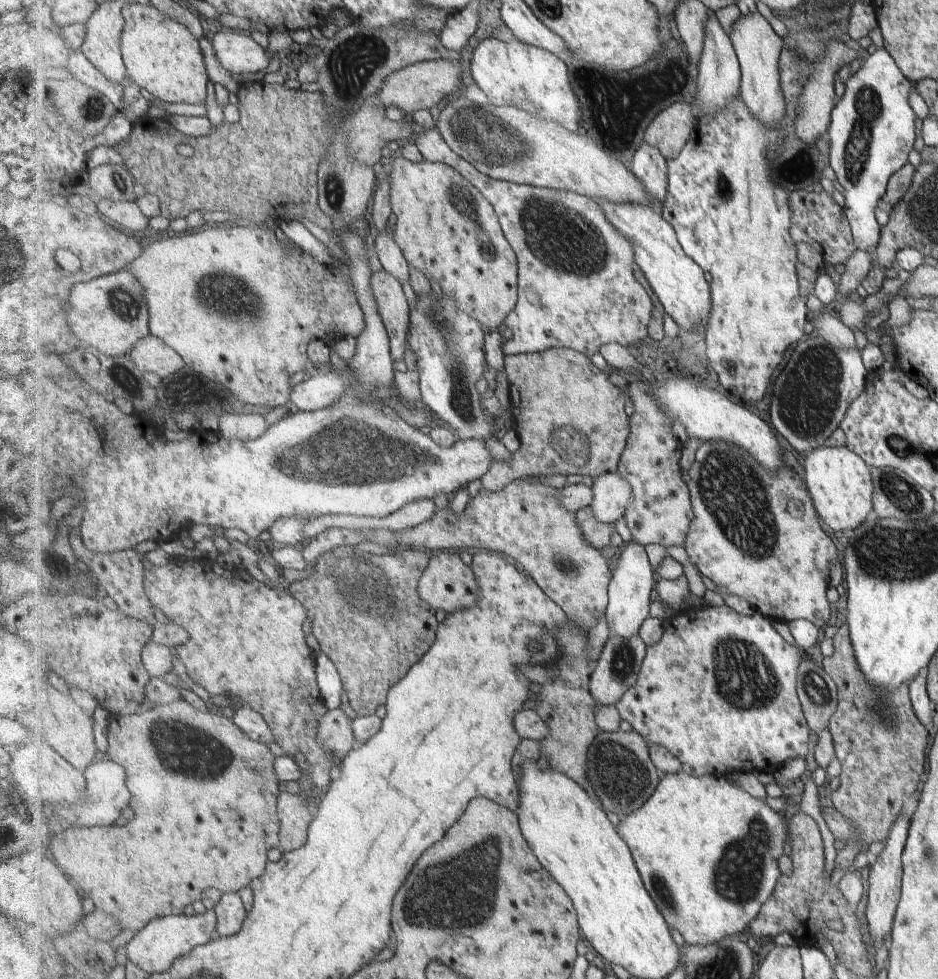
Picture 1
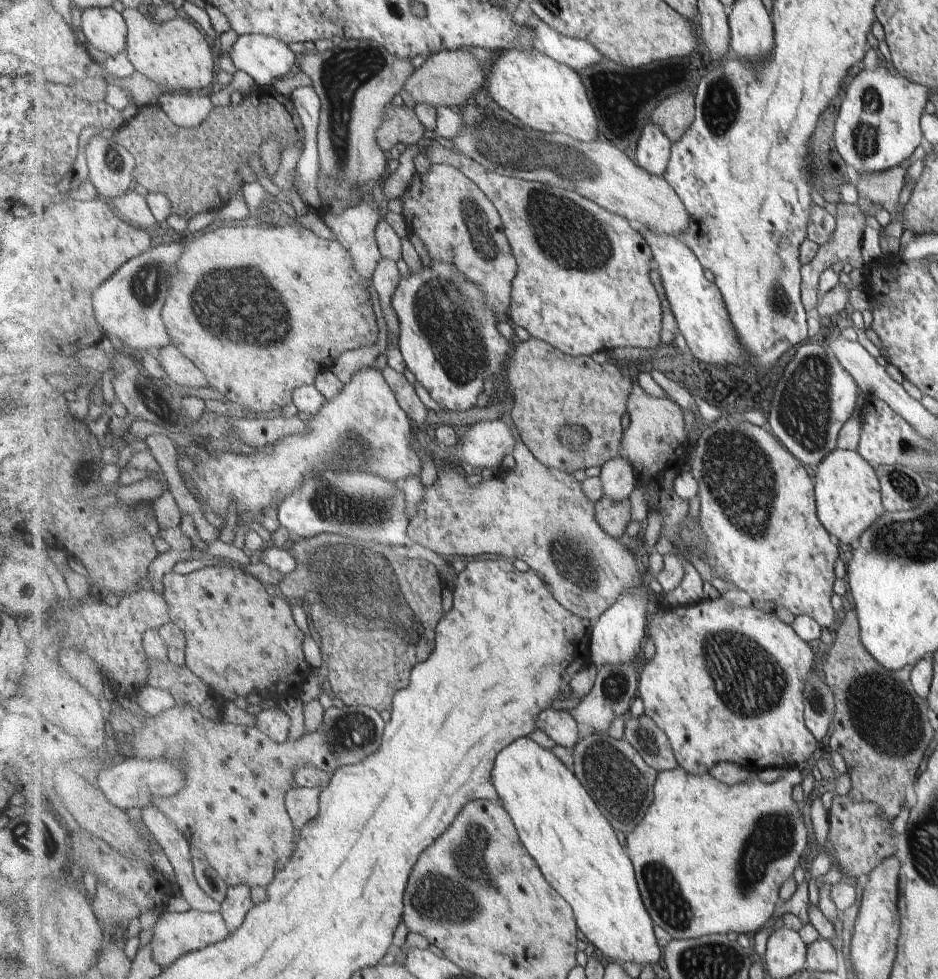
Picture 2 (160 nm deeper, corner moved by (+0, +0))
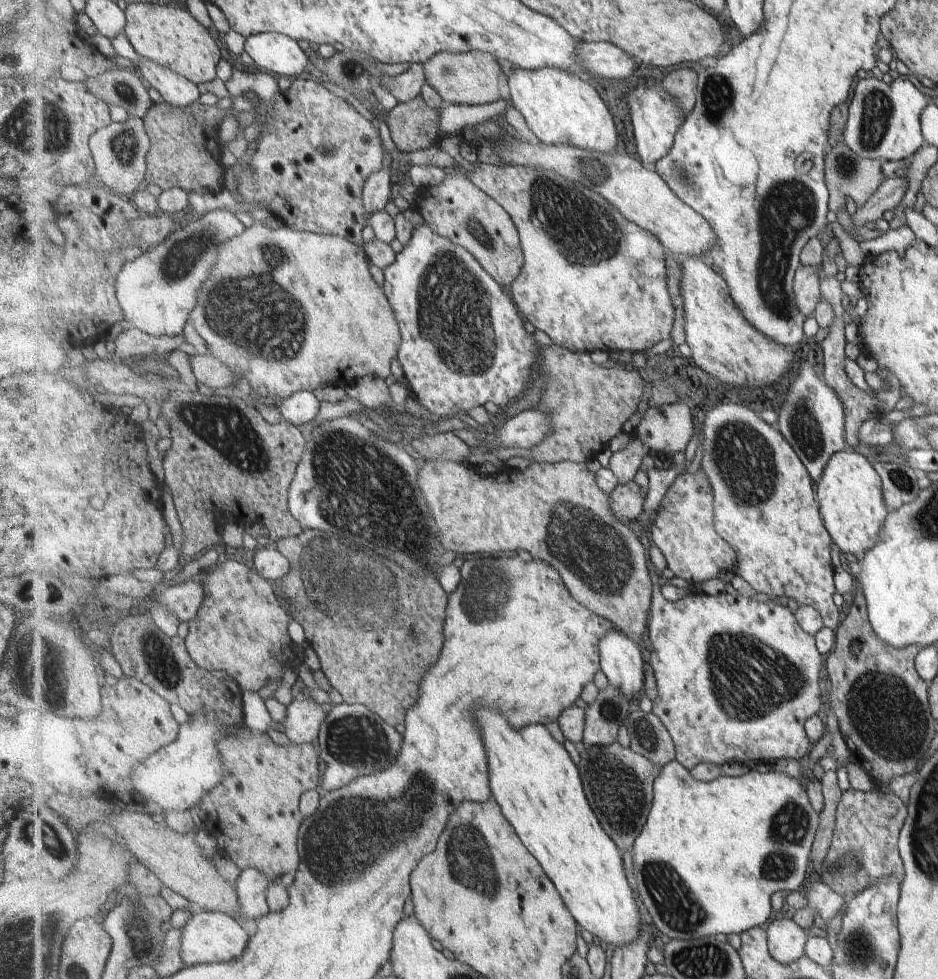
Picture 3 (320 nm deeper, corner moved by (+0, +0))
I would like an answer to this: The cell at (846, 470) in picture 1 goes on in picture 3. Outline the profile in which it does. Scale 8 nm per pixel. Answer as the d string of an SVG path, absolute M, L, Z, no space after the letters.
M861 449L843 450L832 456L824 476L815 483L824 525L842 553L867 554L877 544L891 512L884 501L880 475L872 463L873 459Z

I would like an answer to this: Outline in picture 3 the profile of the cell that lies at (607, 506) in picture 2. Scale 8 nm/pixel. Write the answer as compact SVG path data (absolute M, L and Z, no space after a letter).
M632 480L619 486L610 494L610 505L616 515L629 524L631 521L641 521L643 518L647 494Z

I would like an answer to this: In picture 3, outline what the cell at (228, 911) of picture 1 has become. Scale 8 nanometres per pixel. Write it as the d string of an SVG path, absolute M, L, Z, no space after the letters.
M258 868L245 869L238 878L238 897L242 904L242 914L238 919L258 920L268 915L270 904L268 894L270 887L275 884L270 878Z

